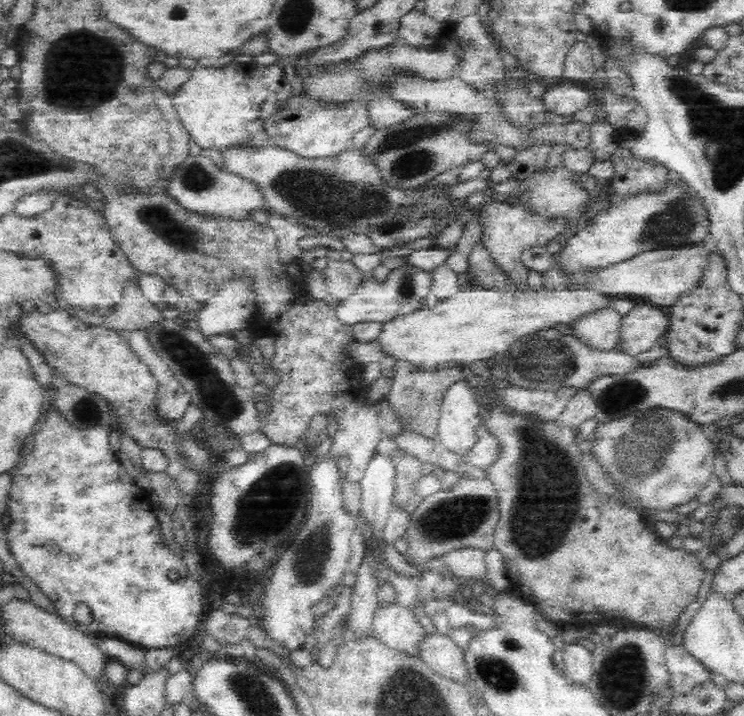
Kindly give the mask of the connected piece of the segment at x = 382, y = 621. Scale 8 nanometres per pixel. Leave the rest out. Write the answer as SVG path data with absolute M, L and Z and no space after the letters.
M378 600L374 610L370 611L370 632L377 640L413 656L416 653L411 650L411 644L424 634L415 618L414 609L396 600Z

